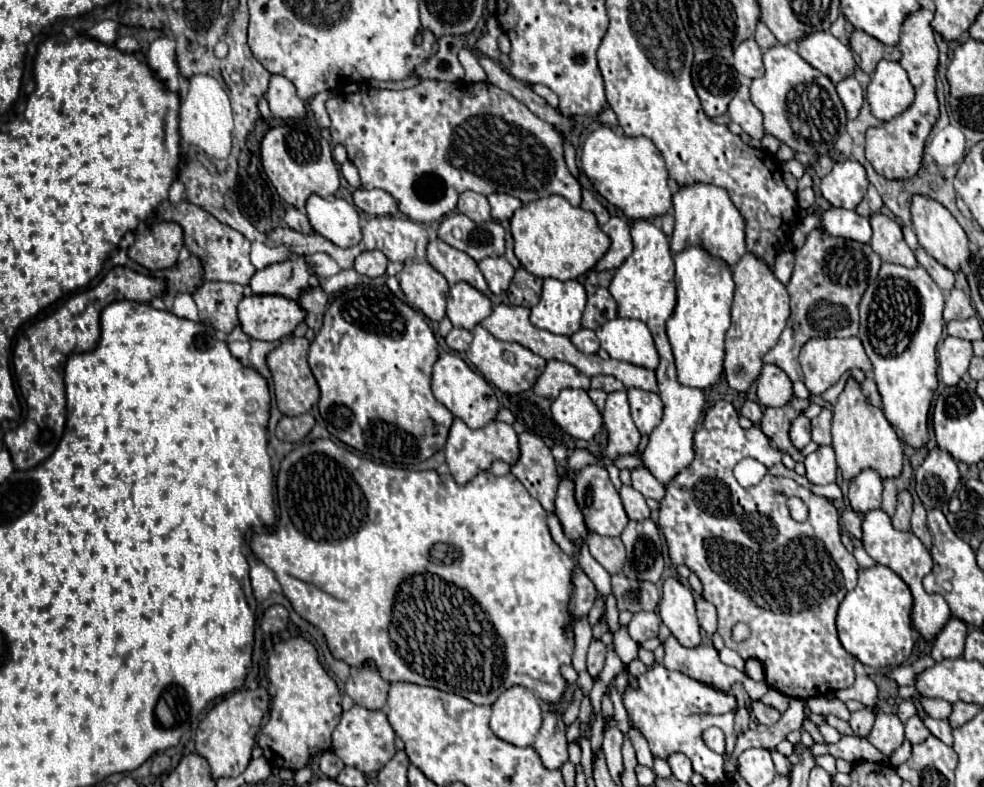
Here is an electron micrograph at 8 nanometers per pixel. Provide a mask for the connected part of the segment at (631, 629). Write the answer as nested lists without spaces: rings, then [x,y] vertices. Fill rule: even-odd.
[[[640,611],[634,613],[632,621],[628,623],[628,633],[636,643],[644,643],[652,637],[658,635],[658,625],[660,625],[660,617],[654,611]]]

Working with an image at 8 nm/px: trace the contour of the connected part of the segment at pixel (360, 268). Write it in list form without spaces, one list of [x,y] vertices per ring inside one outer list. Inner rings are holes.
[[[372,249],[372,251],[364,251],[356,257],[354,261],[354,269],[366,277],[380,277],[386,273],[386,265],[388,259],[380,249]]]

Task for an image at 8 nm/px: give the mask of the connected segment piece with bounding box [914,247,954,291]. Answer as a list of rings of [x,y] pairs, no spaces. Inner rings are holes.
[[[922,247],[920,249],[916,249],[916,259],[918,259],[918,263],[930,273],[930,277],[936,281],[936,285],[940,287],[940,289],[944,289],[944,291],[950,291],[952,287],[954,287],[954,273],[950,271],[950,269],[946,269],[944,265],[940,265],[934,257],[930,257]]]

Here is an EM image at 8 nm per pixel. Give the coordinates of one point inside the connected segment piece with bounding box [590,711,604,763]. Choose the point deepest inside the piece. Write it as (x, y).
(598, 726)

